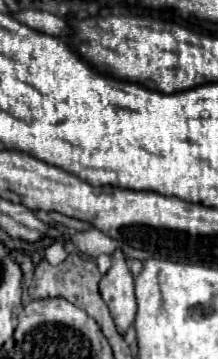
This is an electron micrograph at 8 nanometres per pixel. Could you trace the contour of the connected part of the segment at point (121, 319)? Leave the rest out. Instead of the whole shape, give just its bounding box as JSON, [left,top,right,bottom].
[100,250,136,334]

